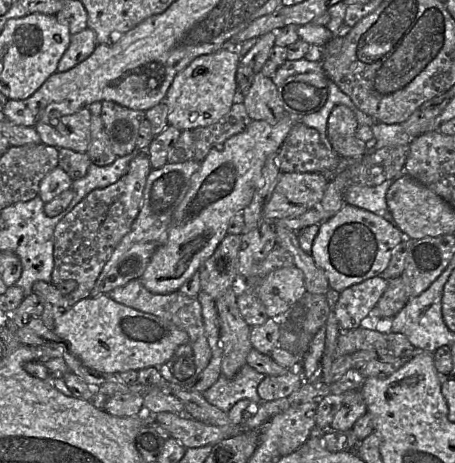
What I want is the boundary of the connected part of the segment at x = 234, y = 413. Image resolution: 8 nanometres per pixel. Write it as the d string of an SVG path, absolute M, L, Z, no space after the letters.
M245 364L231 379L220 375L217 381L204 391L204 398L213 406L228 413L233 424L240 424L242 411L250 402L259 403L257 388L266 375Z

